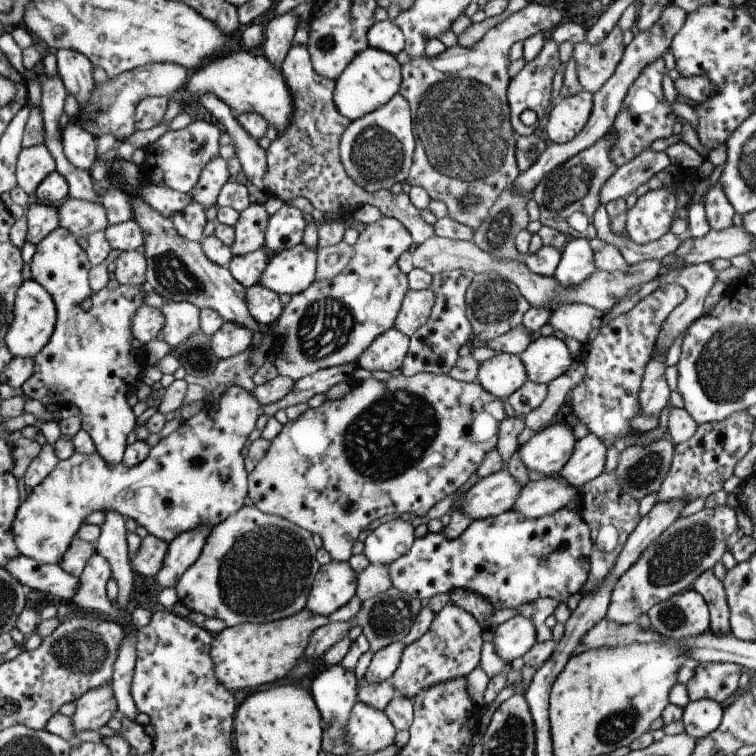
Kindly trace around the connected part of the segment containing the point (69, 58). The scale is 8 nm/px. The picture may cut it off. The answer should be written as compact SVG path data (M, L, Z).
M59 49L55 52L56 72L67 94L75 98L79 107L83 107L94 91L91 78L92 64L86 56L71 49Z

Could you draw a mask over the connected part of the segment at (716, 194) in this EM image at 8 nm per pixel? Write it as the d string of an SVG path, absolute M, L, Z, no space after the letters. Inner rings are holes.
M719 183L707 189L702 200L704 213L711 229L720 231L732 225L731 218L733 218L734 210Z

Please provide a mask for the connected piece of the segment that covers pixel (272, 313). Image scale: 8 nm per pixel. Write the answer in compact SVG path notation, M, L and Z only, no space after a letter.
M255 283L245 289L245 296L248 313L256 320L259 327L273 327L282 311L278 294Z

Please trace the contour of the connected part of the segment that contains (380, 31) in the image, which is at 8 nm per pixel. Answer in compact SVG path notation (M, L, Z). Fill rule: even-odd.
M392 20L375 21L367 30L367 44L369 47L387 52L391 56L404 50L404 36Z

